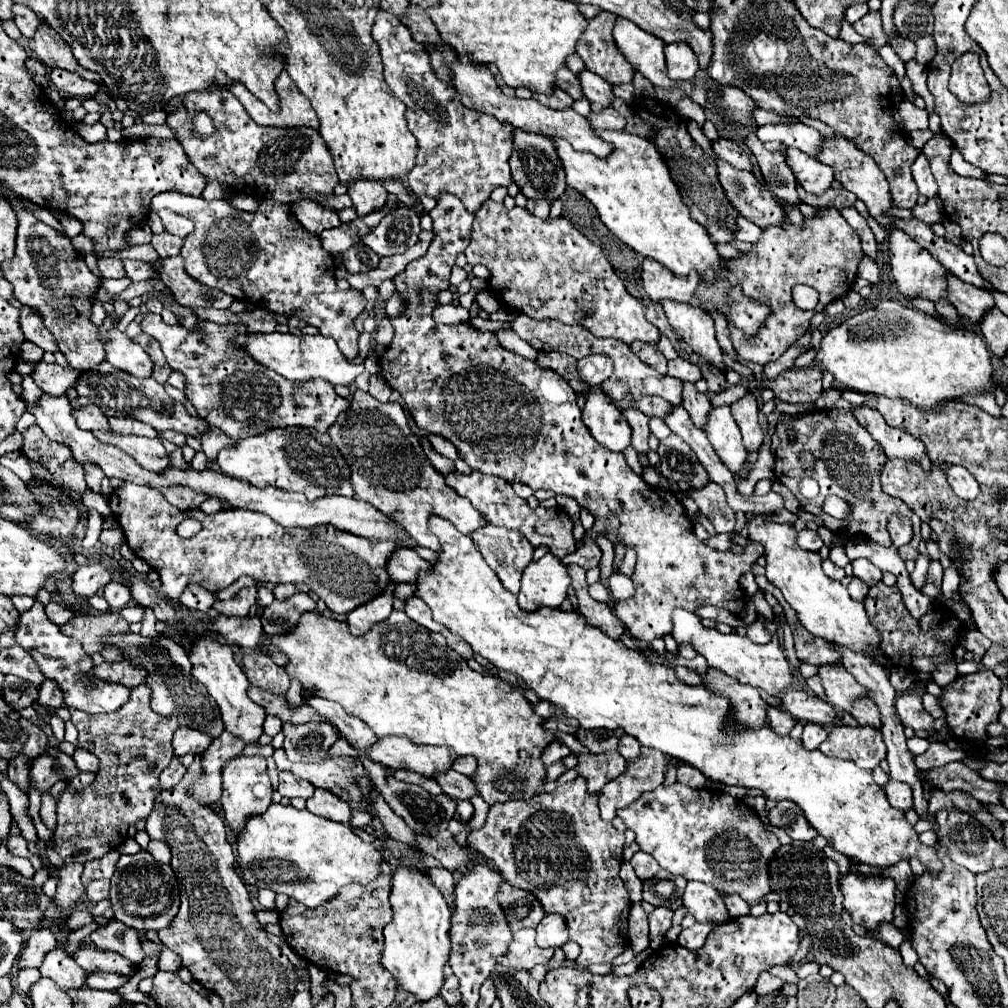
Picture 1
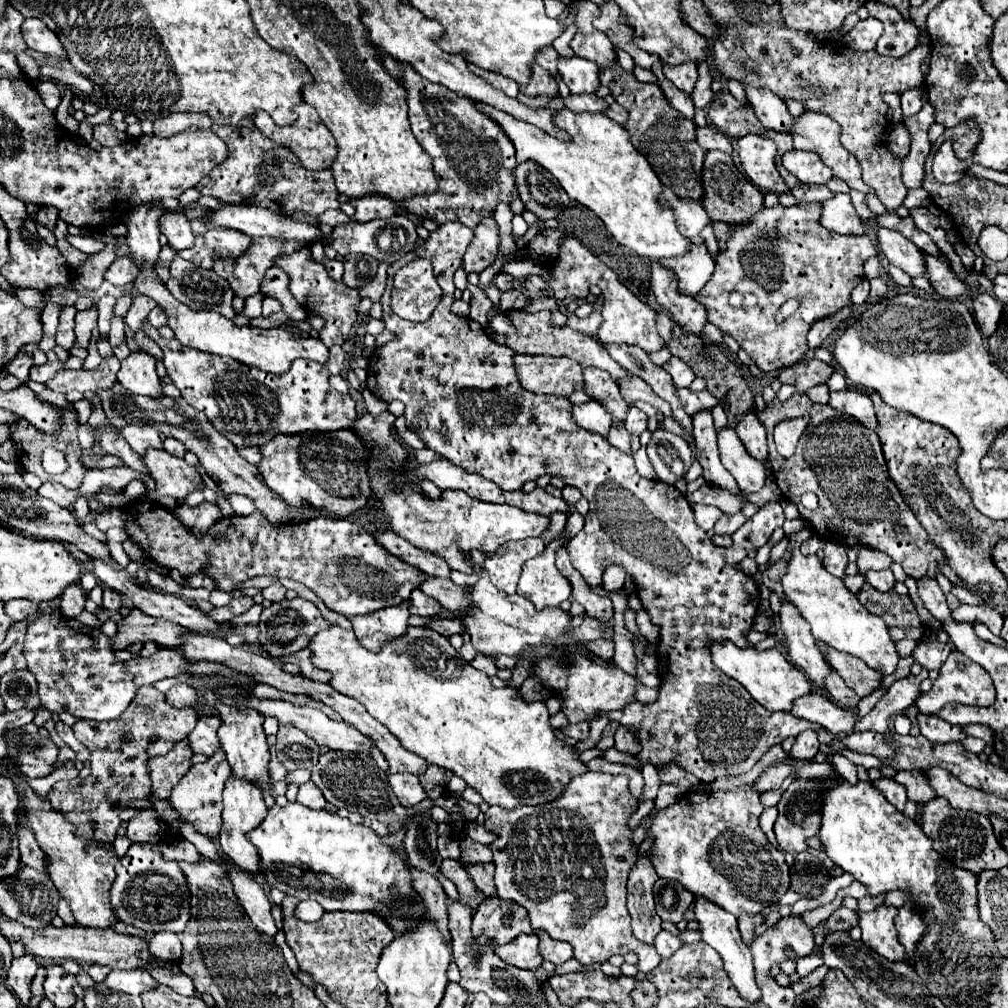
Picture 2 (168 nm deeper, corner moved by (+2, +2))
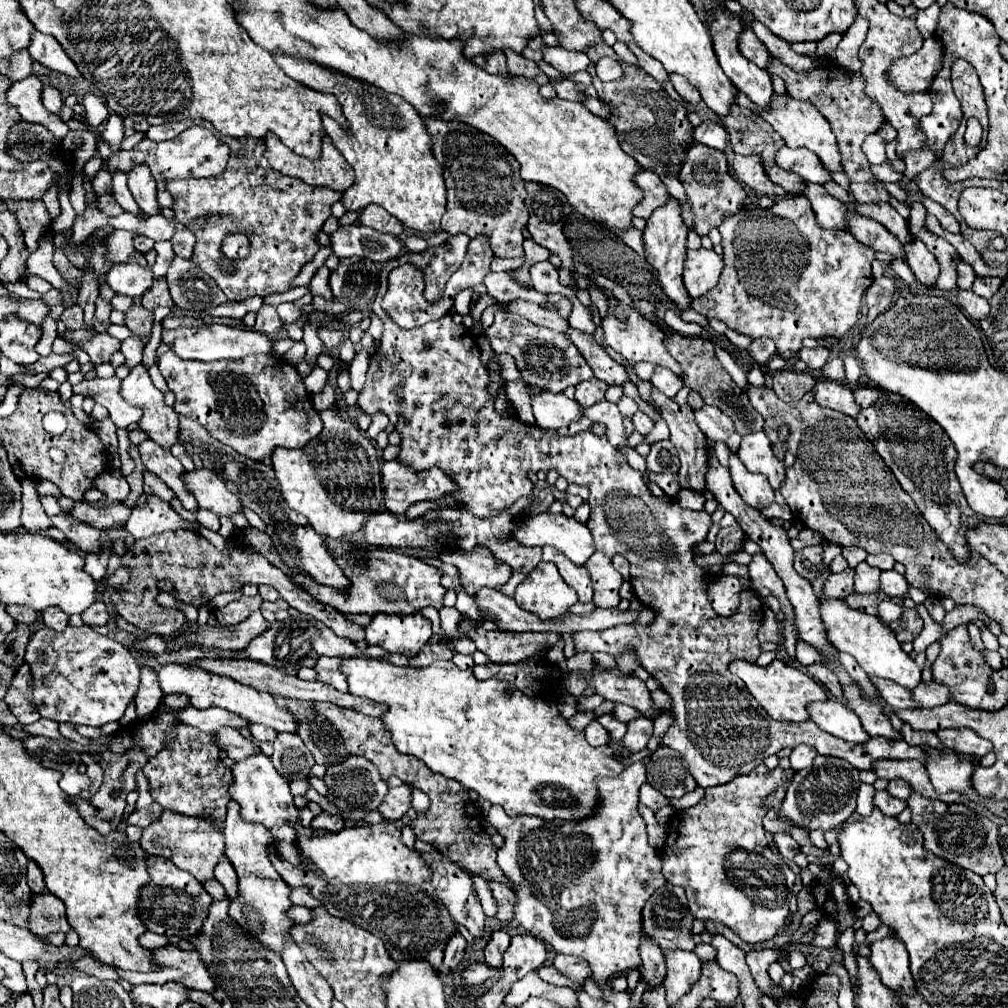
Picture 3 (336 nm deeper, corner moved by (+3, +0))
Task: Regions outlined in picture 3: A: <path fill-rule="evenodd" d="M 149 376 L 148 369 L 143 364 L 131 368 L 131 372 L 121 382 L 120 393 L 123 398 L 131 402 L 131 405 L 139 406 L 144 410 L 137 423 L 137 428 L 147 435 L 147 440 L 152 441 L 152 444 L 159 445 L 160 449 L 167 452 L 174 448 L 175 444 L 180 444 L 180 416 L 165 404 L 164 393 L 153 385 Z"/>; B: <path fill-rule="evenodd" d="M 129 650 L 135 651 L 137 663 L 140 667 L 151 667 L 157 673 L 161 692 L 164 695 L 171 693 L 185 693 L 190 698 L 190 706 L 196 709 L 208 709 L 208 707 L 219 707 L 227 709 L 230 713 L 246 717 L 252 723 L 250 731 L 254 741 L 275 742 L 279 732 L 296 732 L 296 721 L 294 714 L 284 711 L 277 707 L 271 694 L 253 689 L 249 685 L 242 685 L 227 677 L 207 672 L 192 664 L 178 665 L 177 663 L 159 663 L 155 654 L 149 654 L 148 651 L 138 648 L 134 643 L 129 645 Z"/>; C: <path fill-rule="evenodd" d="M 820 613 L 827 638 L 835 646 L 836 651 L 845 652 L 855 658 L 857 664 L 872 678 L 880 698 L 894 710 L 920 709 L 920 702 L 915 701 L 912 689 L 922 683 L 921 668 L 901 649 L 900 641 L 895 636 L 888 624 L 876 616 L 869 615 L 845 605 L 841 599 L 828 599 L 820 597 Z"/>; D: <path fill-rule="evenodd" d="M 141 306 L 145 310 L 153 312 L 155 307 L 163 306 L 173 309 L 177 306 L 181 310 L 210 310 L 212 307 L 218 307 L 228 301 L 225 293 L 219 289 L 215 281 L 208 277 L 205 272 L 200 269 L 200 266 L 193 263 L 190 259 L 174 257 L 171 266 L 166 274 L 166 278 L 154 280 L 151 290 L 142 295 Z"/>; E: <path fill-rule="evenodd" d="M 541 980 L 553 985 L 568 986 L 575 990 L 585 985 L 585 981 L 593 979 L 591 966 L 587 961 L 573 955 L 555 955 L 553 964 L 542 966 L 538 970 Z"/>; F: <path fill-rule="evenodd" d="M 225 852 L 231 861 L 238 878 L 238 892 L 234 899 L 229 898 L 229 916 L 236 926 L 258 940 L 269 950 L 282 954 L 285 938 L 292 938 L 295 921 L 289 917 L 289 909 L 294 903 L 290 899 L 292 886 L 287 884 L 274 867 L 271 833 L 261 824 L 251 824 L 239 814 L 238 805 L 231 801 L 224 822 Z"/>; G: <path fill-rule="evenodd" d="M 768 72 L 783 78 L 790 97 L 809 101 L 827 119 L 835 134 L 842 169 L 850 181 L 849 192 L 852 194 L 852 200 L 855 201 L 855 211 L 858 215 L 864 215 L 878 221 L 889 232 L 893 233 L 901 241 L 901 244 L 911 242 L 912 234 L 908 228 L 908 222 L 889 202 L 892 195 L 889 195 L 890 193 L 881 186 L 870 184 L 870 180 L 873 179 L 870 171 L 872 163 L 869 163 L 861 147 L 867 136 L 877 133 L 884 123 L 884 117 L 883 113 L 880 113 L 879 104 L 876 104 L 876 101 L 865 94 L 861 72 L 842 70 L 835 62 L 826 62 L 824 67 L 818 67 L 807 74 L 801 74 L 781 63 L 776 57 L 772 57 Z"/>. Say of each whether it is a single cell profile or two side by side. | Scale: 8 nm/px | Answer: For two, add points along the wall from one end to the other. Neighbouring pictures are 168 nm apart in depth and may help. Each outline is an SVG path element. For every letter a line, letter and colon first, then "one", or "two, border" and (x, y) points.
A: one
B: two, border (252, 724), (264, 724), (278, 732)
C: two, border (872, 678), (879, 677), (891, 680), (911, 690)
D: two, border (166, 278), (165, 281), (171, 300), (176, 305)
E: two, border (552, 964), (573, 983), (580, 986)
F: one
G: two, border (855, 202), (872, 201), (888, 202)

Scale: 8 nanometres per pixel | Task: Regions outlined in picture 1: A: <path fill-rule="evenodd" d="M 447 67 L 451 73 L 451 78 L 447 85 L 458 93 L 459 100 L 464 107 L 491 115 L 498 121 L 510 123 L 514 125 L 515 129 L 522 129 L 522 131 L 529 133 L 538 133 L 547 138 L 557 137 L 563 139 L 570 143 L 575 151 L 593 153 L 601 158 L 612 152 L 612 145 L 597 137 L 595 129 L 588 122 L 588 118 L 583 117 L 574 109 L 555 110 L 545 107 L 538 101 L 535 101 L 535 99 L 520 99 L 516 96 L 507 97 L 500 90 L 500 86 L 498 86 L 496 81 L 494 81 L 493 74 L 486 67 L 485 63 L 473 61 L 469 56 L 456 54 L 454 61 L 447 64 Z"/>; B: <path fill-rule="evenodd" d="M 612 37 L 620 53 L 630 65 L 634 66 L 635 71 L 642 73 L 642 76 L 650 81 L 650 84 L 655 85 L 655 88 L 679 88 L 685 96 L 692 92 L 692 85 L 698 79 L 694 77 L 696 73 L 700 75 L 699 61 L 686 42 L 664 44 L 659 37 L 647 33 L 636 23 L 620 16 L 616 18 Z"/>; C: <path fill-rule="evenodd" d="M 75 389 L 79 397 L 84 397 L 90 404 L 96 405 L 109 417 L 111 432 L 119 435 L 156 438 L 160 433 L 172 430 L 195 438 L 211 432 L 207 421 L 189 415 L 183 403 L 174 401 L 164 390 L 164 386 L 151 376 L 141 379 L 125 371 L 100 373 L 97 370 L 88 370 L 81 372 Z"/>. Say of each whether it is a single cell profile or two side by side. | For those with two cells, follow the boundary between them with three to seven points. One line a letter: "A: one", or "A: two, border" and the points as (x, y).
A: one
B: two, border (665, 44), (663, 51), (667, 74), (674, 80), (686, 80), (693, 83)
C: two, border (109, 418), (112, 416), (132, 417), (149, 424), (158, 434)

